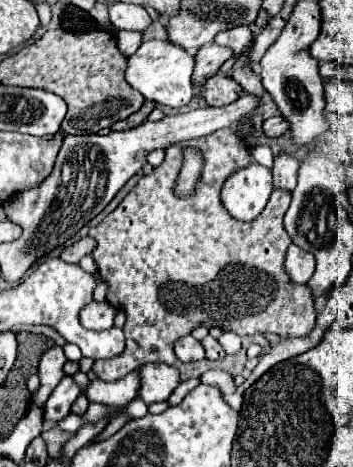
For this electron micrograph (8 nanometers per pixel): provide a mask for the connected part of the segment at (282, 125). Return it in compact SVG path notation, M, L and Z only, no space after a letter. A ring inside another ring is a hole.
M277 115L277 117L267 119L267 121L263 123L263 129L265 129L265 135L269 135L269 137L279 137L279 135L283 135L283 133L289 129L289 121L283 119L281 115Z

